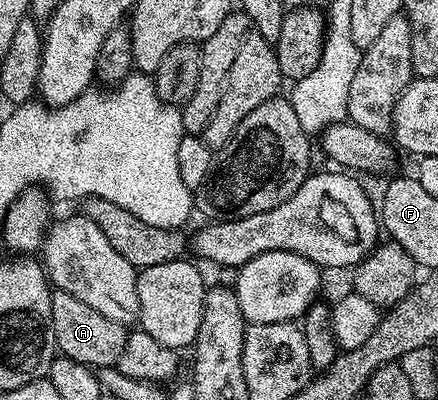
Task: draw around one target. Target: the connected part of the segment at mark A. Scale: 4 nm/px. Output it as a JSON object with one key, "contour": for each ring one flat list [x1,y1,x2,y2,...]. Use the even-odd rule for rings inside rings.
{"contour":[[59,290,52,293,50,318,54,322,54,338,59,355,68,356,74,362,86,364,93,370,110,368,118,362,118,358,122,354,122,346,126,346,129,334,129,329,125,325,110,322,110,318,98,314,98,310,90,310,90,306,86,306,86,302,78,302,78,298,74,298,74,294,66,294]]}

